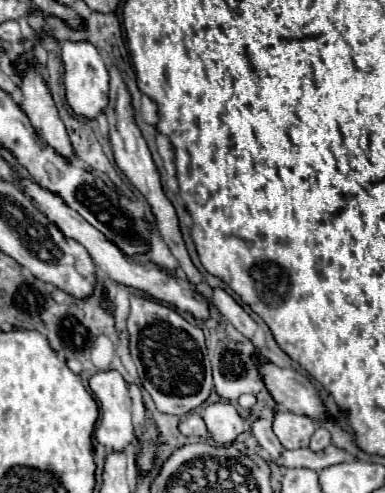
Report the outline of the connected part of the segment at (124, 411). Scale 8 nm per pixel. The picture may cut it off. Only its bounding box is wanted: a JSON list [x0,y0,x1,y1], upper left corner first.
[90,370,134,450]

